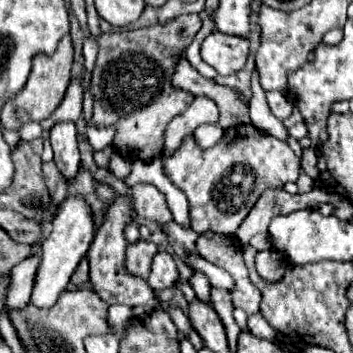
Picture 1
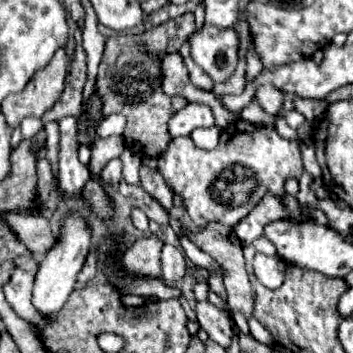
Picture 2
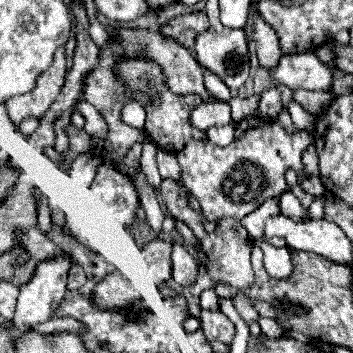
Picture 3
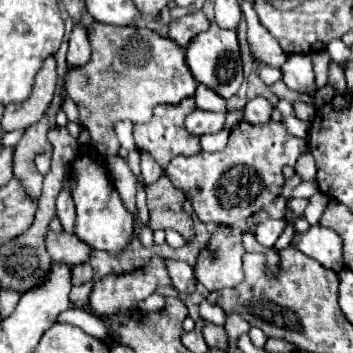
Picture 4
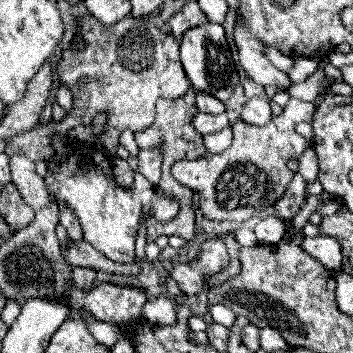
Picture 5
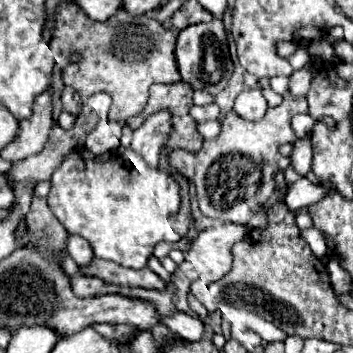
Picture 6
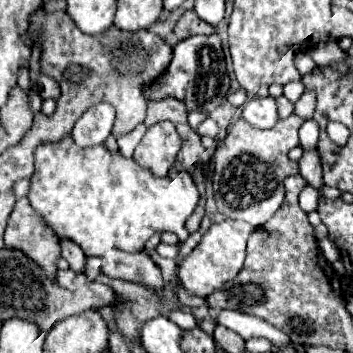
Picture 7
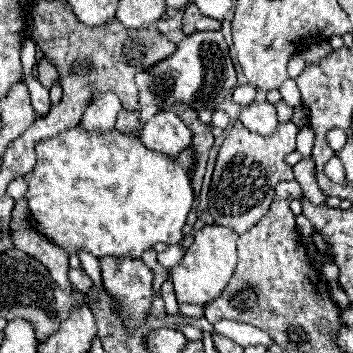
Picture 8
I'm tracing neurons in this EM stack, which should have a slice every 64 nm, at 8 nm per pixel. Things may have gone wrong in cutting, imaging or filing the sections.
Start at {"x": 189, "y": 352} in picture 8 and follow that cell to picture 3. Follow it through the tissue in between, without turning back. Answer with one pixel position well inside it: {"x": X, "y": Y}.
{"x": 154, "y": 338}

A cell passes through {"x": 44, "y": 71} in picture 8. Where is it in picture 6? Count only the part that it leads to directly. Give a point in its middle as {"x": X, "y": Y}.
{"x": 72, "y": 102}

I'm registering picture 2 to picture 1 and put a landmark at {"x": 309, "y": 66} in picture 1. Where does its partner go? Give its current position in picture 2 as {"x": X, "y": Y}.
{"x": 315, "y": 61}

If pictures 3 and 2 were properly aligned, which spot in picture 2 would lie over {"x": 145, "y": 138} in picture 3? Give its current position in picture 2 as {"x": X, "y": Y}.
{"x": 127, "y": 148}

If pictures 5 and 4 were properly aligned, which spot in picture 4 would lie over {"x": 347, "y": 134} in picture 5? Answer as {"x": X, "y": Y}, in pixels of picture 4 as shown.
{"x": 344, "y": 138}

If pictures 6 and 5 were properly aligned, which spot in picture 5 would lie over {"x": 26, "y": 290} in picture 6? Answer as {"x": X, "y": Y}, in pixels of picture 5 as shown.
{"x": 30, "y": 271}

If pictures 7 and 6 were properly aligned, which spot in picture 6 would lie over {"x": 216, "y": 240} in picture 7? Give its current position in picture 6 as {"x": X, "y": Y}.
{"x": 205, "y": 242}

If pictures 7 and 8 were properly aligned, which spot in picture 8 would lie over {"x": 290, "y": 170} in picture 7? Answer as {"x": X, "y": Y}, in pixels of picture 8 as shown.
{"x": 284, "y": 175}

